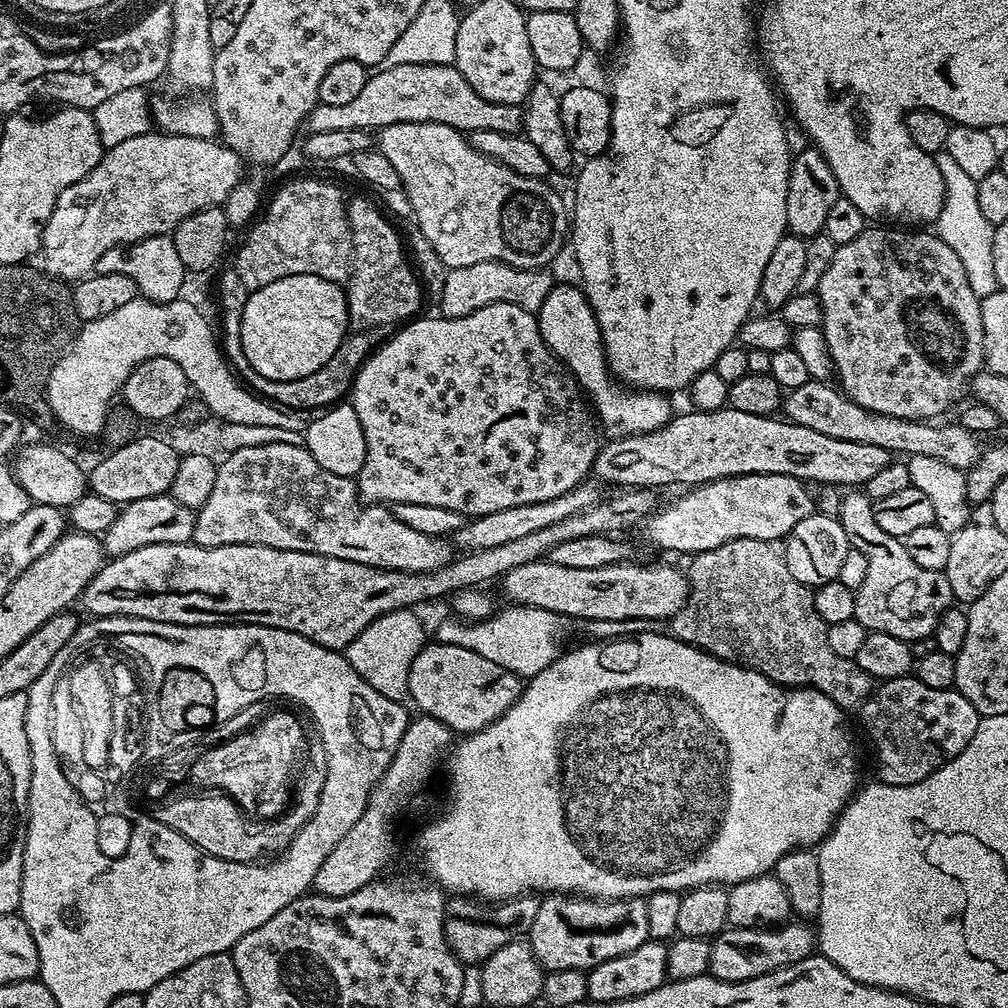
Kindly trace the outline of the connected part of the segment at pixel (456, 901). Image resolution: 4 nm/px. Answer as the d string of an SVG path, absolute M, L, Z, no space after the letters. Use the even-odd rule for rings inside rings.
M525 894L503 902L481 902L476 898L455 895L446 904L444 917L444 933L450 950L465 966L483 965L484 961L494 954L494 950L502 950L512 940L527 937L534 926L534 918L538 914L540 900L535 895Z

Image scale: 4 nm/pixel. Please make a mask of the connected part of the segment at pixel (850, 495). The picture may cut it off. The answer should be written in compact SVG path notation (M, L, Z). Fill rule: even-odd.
M848 490L844 501L840 504L838 519L842 530L846 530L849 548L862 550L866 554L866 582L855 589L855 620L867 628L869 632L892 634L894 638L902 638L909 642L929 639L938 626L938 618L948 608L953 607L954 597L950 590L950 582L943 572L938 570L922 570L910 554L906 554L906 546L899 536L886 534L882 526L878 526L872 509L874 501L863 490Z

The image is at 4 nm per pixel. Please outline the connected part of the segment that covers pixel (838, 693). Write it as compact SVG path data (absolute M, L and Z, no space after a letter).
M738 538L734 542L726 542L714 550L697 552L691 557L692 565L686 568L688 577L688 597L682 606L682 610L670 621L671 635L676 639L692 644L696 648L702 648L709 652L711 656L717 656L720 660L725 660L731 664L741 664L744 668L753 668L758 674L770 678L776 684L782 684L790 688L816 688L822 694L826 694L834 701L838 707L845 710L859 709L864 701L872 695L874 691L874 681L862 666L858 666L855 660L838 658L834 650L830 650L830 642L826 642L828 625L822 618L818 618L818 610L814 610L814 598L812 597L813 589L809 585L798 582L794 574L790 574L790 566L786 566L786 550L784 549L784 540L763 540L762 538Z

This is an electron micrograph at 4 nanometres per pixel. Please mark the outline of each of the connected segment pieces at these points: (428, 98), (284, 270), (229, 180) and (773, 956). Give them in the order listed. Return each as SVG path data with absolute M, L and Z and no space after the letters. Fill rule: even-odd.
M411 64L373 71L362 91L342 106L317 103L308 115L306 128L309 133L359 128L379 130L398 122L442 122L442 126L454 126L465 134L482 130L510 134L523 129L524 110L519 104L490 102L482 98L453 65Z
M292 180L282 185L247 232L248 237L240 248L234 271L249 292L257 292L262 286L270 286L270 282L278 282L278 278L290 278L294 274L314 274L337 282L347 281L350 275L352 235L348 225L348 206L346 195L336 184L327 184L324 180Z
M151 130L148 133L139 134L138 137L126 138L124 142L107 149L104 157L98 162L98 166L94 166L94 170L90 170L90 174L86 174L86 178L74 182L74 186L66 186L66 190L62 190L62 194L58 194L58 202L54 202L54 210L46 222L44 233L40 239L38 256L39 259L44 259L44 264L42 263L43 271L50 276L55 276L58 280L75 282L89 275L95 269L98 258L102 258L102 254L106 254L106 250L118 248L121 244L133 244L147 236L167 236L175 232L176 227L182 221L190 218L190 214L194 214L198 210L223 205L225 198L242 183L243 176L240 175L244 172L243 167L245 168L242 157L234 150L225 148L223 143L216 138L207 140L206 138L190 138L189 136L169 136L167 132L159 130Z
M789 922L767 928L738 928L729 926L711 941L708 972L722 982L741 984L750 978L770 974L779 968L802 962L818 948L813 925L808 922ZM800 923L800 924L796 924Z

